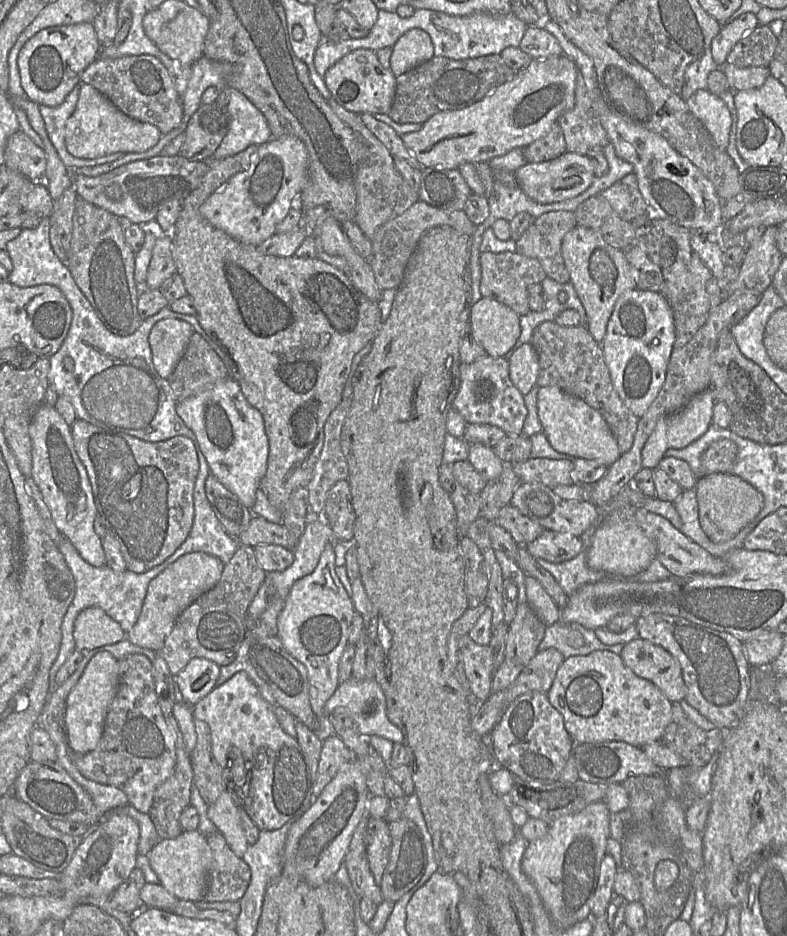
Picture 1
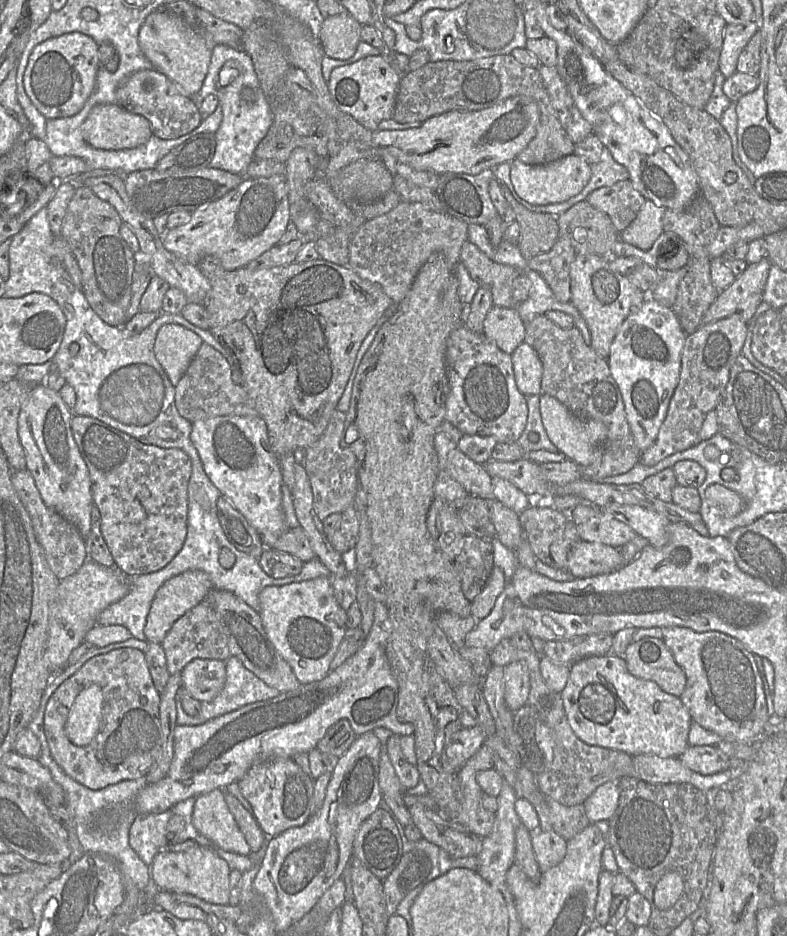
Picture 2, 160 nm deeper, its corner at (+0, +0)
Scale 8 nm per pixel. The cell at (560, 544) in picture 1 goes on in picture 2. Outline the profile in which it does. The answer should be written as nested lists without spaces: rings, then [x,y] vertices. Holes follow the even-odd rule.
[[[581,540],[571,547],[566,570],[575,578],[587,578],[610,574],[624,565],[619,548]]]

